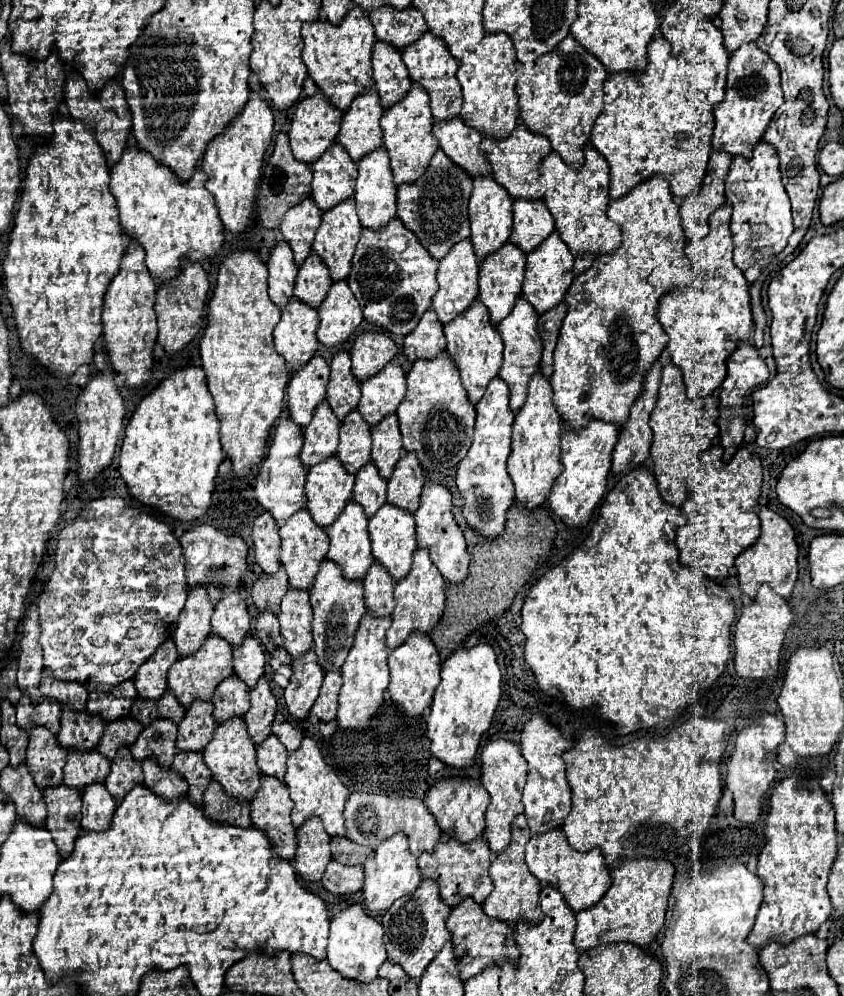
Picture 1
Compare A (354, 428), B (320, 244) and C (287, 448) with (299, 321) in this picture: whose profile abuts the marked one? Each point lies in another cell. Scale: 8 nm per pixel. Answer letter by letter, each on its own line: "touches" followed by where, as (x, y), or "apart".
A: apart
B: apart
C: apart

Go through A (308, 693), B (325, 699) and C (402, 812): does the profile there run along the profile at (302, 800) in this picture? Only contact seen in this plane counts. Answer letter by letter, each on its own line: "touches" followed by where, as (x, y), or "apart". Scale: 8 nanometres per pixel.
A: apart
B: apart
C: touches (343, 816)

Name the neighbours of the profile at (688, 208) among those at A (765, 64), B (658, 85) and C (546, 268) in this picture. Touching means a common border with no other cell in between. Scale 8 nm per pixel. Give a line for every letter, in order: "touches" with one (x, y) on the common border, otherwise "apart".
A: touches (723, 152)
B: touches (703, 178)
C: apart

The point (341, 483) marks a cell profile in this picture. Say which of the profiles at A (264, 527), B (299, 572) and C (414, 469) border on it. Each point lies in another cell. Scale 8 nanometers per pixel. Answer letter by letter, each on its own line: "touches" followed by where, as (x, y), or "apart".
A: apart
B: touches (313, 520)
C: apart

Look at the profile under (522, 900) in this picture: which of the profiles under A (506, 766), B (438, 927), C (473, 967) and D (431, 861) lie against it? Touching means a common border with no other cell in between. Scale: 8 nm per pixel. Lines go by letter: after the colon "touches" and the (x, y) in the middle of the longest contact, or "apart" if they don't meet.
A: touches (510, 835)
B: apart
C: touches (495, 917)
D: touches (491, 881)

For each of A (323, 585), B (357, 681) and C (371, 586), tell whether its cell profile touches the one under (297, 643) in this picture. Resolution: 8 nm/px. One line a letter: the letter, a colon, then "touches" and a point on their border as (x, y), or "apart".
A: touches (311, 620)
B: apart
C: apart

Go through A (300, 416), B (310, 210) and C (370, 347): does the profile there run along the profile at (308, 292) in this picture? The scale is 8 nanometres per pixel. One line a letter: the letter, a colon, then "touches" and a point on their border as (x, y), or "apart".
A: apart
B: touches (305, 260)
C: apart

